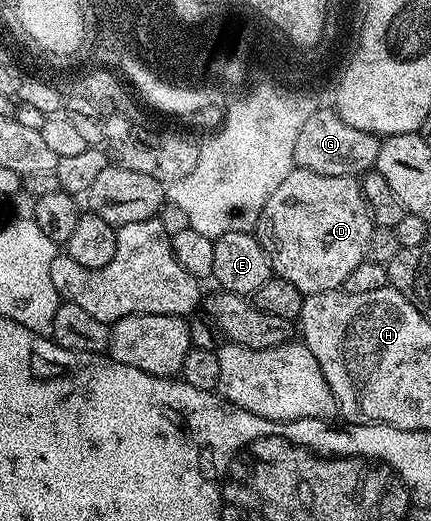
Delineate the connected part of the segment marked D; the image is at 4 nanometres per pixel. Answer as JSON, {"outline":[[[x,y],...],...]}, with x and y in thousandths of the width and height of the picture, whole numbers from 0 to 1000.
{"outline":[[[687,322],[661,338],[661,345],[652,345],[643,369],[615,384],[615,399],[606,399],[587,447],[624,491],[631,520],[645,532],[671,537],[680,553],[710,568],[794,551],[800,530],[810,530],[810,522],[847,499],[863,436],[861,405],[852,401],[852,386],[821,340],[745,338],[735,330]]]}

